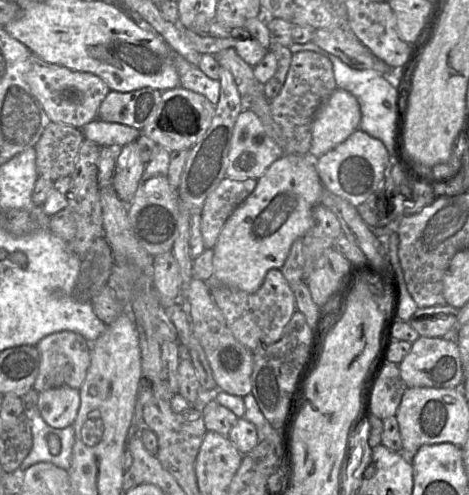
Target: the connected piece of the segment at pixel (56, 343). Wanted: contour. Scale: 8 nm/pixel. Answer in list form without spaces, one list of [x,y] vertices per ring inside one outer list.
[[[60,331],[47,335],[36,344],[40,363],[33,389],[38,393],[60,386],[79,389],[91,362],[91,344],[82,335],[72,331]]]

